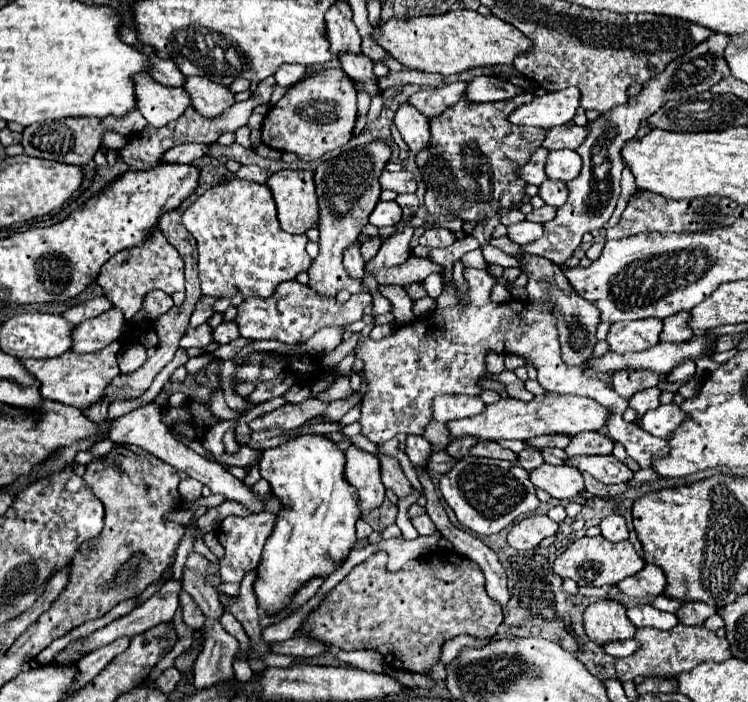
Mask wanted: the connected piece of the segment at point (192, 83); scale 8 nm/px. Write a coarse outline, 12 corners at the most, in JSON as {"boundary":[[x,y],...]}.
{"boundary":[[200,76],[184,90],[204,118],[234,104],[234,92]]}

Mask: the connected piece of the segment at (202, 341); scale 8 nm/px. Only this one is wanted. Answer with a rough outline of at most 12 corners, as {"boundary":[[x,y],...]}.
{"boundary":[[212,326],[188,328],[182,348],[206,348],[212,342]]}

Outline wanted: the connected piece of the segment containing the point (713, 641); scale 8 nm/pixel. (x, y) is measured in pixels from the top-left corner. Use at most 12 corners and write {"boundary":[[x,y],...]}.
{"boundary":[[704,624],[642,628],[616,678],[676,678],[732,658]]}

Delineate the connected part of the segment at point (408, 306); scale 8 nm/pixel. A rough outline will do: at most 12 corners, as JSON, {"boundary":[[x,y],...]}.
{"boundary":[[380,286],[378,290],[394,306],[400,326],[416,320],[412,300],[404,286]]}

